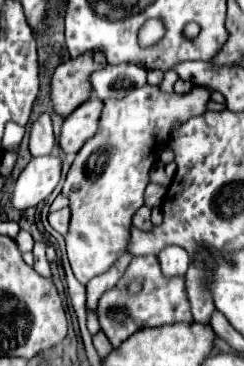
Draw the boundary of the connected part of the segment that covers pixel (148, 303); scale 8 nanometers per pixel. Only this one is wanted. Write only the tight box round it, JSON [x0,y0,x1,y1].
[97,256,193,346]

